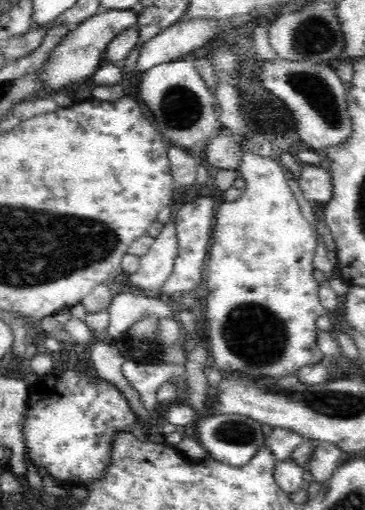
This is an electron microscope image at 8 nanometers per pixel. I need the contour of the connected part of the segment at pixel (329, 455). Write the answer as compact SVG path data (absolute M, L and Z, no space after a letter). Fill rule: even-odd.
M319 442L310 456L307 469L314 476L314 481L324 485L341 465L344 450L328 442Z

